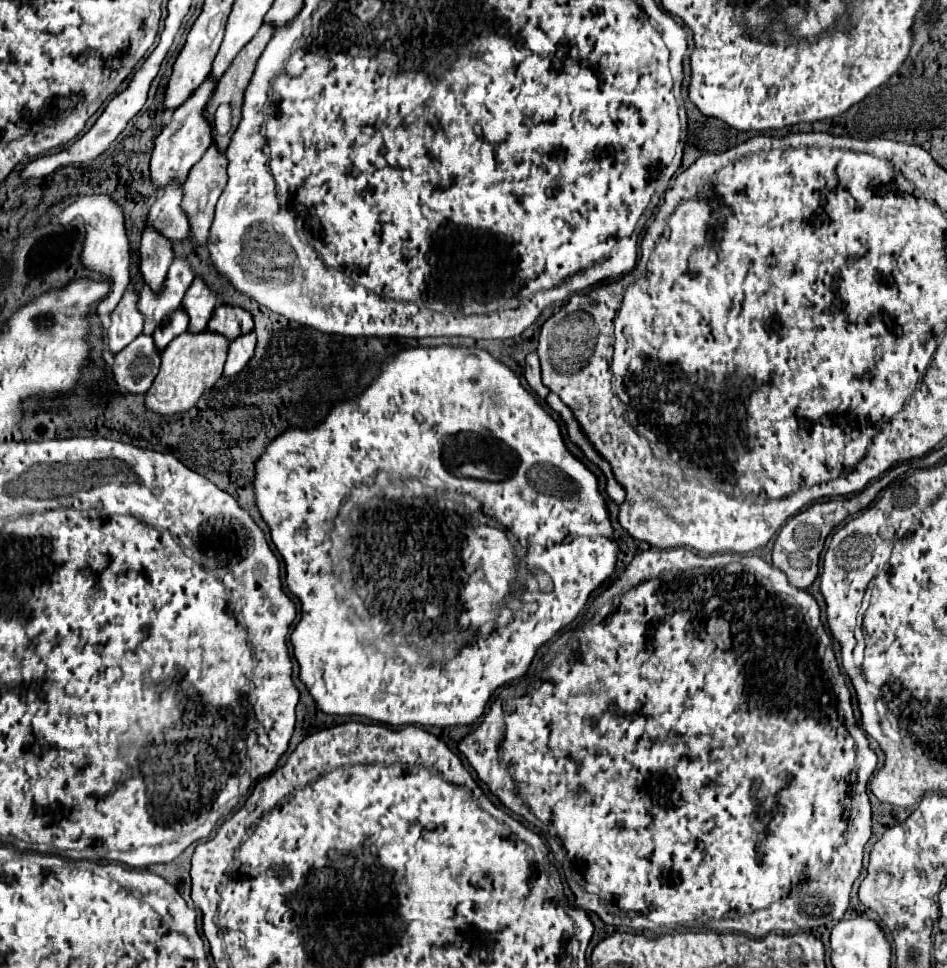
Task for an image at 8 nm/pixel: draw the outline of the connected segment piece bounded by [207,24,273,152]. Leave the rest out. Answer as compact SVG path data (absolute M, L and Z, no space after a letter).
M267 24L261 26L261 30L249 40L249 44L245 44L239 52L239 56L231 62L231 68L227 68L227 72L221 76L219 80L219 86L207 106L207 116L211 118L211 114L217 110L217 106L229 102L233 106L233 126L231 130L225 134L225 136L217 136L215 134L215 142L219 146L221 152L225 152L239 120L241 120L241 106L243 106L243 94L245 94L245 88L247 84L251 82L251 76L255 72L255 64L261 56L261 52L265 50L267 42L271 40L273 32L271 28L267 28Z

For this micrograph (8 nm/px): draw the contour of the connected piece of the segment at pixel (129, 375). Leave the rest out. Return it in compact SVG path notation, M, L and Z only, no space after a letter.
M139 334L123 352L115 354L113 364L113 378L117 386L133 392L133 394L145 394L161 364L161 350L155 348L153 336Z

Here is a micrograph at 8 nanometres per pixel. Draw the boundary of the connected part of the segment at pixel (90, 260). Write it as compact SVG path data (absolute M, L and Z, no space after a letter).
M91 194L91 196L83 196L83 200L71 204L59 218L59 224L69 224L75 218L83 218L85 224L85 244L83 244L83 252L81 252L81 262L97 272L107 274L107 278L111 280L111 292L109 296L103 300L103 304L99 302L97 312L99 314L111 314L113 308L117 306L117 302L123 296L123 290L129 284L129 266L131 266L131 256L129 256L129 238L127 238L127 230L125 230L125 214L121 210L121 206L117 204L117 200L109 194Z

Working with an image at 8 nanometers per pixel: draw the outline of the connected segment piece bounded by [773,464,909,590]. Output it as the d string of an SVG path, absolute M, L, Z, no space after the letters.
M909 464L905 466L897 466L895 470L891 470L889 474L885 474L881 480L873 482L871 486L867 486L861 494L855 494L851 498L839 498L839 500L829 500L829 502L817 502L813 506L809 506L807 510L799 512L797 516L793 516L779 532L775 546L773 546L773 566L777 566L793 586L807 590L811 586L811 582L817 578L817 568L819 568L819 554L825 546L825 538L831 534L831 530L841 524L845 518L865 510L875 496L889 484L893 482L901 472L905 472L909 468Z

